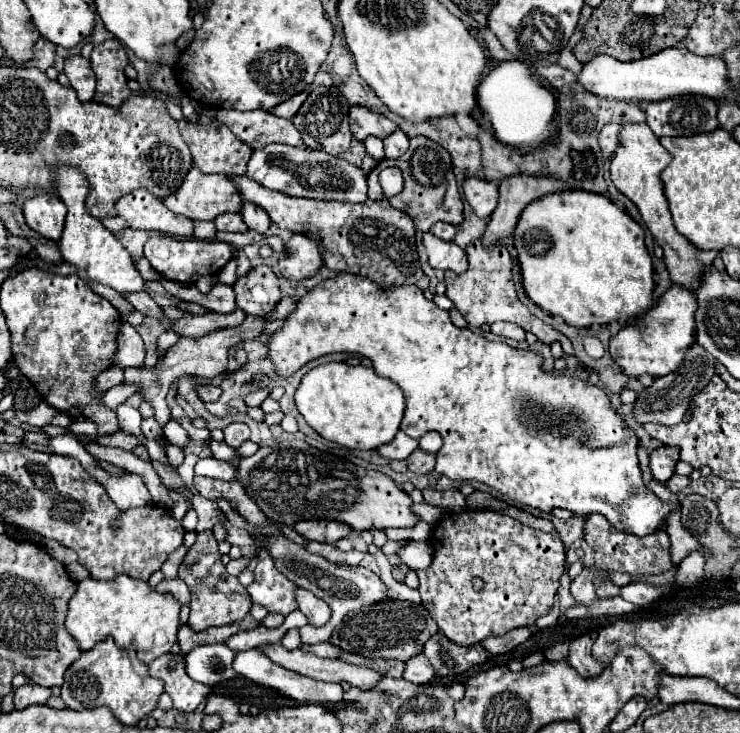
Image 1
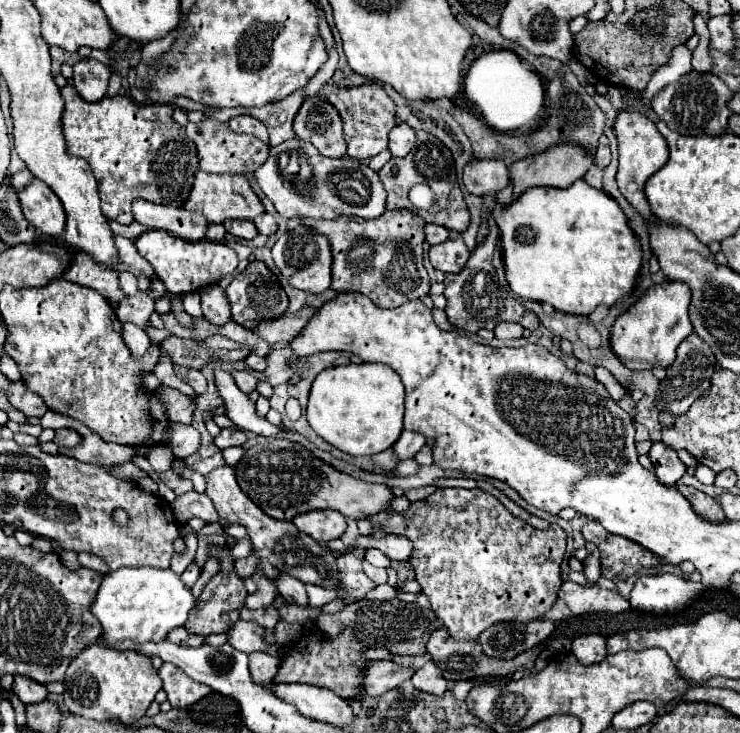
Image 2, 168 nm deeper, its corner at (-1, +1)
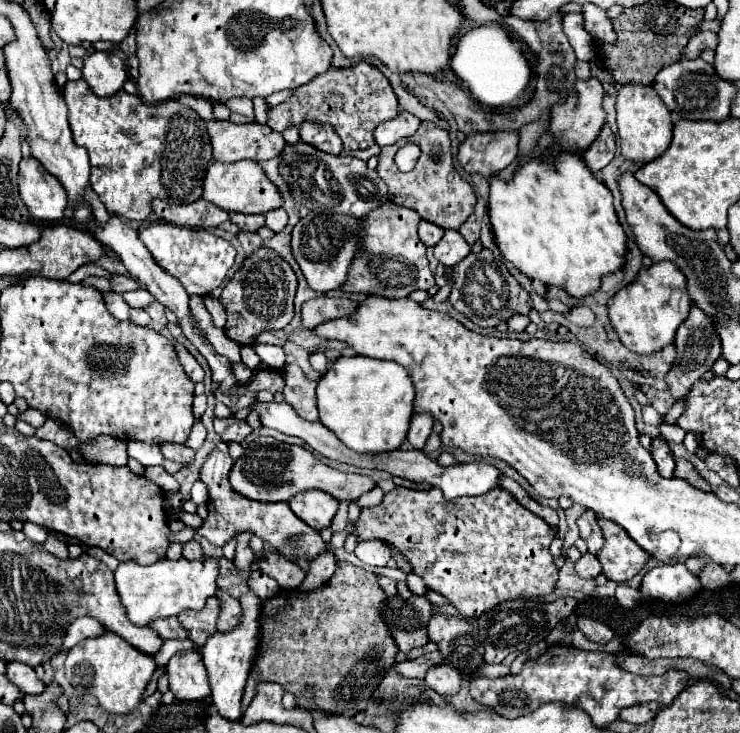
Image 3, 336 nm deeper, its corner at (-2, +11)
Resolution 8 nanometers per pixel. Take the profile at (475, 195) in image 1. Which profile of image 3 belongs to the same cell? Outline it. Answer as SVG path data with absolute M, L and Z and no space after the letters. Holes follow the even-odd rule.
M490 132L468 136L458 150L458 162L468 174L482 174L486 178L504 170L518 156L518 134L516 132Z

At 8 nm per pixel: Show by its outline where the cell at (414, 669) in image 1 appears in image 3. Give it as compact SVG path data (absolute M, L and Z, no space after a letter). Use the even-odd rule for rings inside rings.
M436 664L432 668L428 668L428 674L424 678L424 682L436 690L438 694L444 694L444 696L452 696L460 690L460 682L462 682L462 676L456 668L452 666L446 666L446 664Z

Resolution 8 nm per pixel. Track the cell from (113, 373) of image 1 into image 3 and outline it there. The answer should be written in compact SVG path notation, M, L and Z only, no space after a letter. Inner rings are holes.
M116 292L104 294L104 302L116 320L128 320L130 318L130 306L124 302L124 298L120 294L116 294Z

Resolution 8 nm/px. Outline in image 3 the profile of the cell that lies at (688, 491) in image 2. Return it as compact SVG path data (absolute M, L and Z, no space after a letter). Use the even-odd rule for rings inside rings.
M676 460L676 472L674 472L674 476L686 480L688 484L692 484L692 486L698 488L698 490L712 492L712 490L710 490L710 484L694 470L694 466L692 466L688 460Z

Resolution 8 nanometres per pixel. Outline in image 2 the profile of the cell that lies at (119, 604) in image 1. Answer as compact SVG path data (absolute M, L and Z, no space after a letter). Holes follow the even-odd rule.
M151 566L119 568L103 578L99 594L91 604L91 612L99 618L103 626L103 638L109 644L117 644L123 640L143 644L165 640L169 630L187 622L187 616L195 608L195 604L197 600L191 594L191 588L185 586L181 576L173 570L159 570Z

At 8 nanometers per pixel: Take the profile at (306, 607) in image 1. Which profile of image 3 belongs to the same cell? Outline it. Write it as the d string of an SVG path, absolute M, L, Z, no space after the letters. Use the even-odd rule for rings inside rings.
M266 550L260 558L260 570L274 578L280 588L296 588L304 580L304 572L298 568L298 564L284 560L278 552Z

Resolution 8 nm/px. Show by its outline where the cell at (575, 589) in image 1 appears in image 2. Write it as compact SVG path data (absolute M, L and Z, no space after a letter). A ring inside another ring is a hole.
M585 544L585 548L587 548L587 558L583 560L583 572L585 572L585 576L587 576L587 580L591 582L591 584L595 584L597 580L599 580L599 576L601 576L601 562L599 562L599 550L597 550L597 546L595 544Z

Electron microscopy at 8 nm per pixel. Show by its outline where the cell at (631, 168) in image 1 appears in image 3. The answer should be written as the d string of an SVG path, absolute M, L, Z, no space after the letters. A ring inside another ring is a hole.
M624 84L616 96L616 112L618 112L618 136L622 156L634 164L648 164L664 154L672 140L672 118L668 108L652 86L642 84Z

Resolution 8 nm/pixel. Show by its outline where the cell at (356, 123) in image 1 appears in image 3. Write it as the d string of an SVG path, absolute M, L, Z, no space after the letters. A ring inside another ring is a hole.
M358 62L352 68L328 70L318 74L308 84L294 90L294 96L272 108L268 126L276 132L288 126L300 126L304 120L334 124L344 142L344 150L358 150L374 146L374 130L378 124L392 120L398 114L398 100L388 78L368 62Z

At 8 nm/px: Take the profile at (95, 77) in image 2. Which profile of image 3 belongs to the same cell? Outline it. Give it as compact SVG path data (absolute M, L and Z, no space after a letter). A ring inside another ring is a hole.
M92 52L84 56L82 78L96 96L112 96L112 92L122 90L128 74L118 56L110 52Z

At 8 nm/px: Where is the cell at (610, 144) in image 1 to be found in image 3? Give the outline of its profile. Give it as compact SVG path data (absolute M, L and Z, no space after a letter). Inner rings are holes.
M604 124L600 136L598 136L598 138L594 140L594 144L582 154L582 160L588 164L588 168L590 168L592 172L598 172L598 170L602 170L602 168L614 158L614 152L616 152L616 138L614 138L612 130Z

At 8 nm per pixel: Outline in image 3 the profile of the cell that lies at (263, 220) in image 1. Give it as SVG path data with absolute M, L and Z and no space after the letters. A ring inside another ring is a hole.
M284 208L270 210L270 212L266 212L264 216L266 216L266 226L268 226L270 230L274 230L274 232L280 232L280 230L286 226L286 222L288 222L288 214L286 214Z

